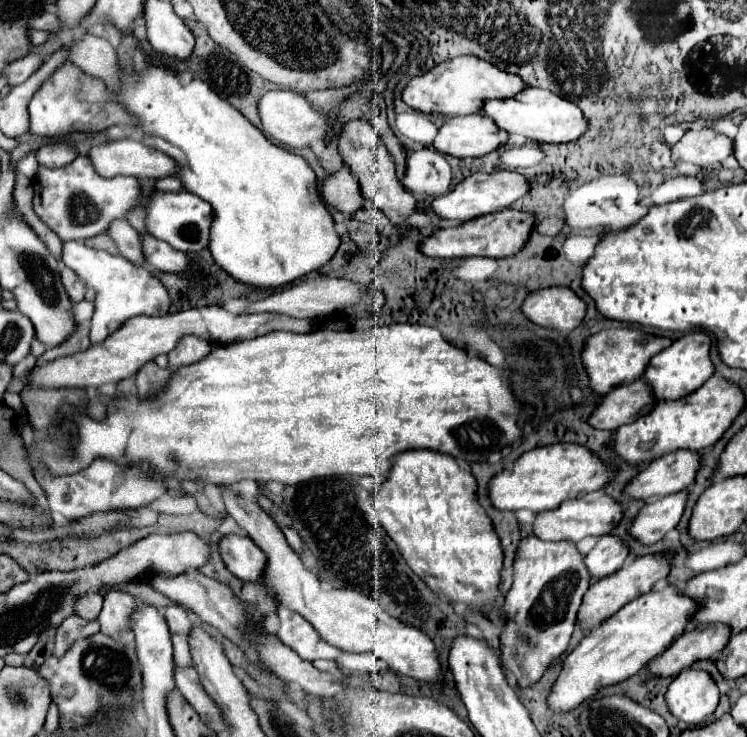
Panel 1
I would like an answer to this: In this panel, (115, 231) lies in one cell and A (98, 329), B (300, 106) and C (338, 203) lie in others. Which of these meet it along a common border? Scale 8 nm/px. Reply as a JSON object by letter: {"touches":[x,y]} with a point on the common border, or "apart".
{"A":{"touches":[130,261]},"B":"apart","C":"apart"}

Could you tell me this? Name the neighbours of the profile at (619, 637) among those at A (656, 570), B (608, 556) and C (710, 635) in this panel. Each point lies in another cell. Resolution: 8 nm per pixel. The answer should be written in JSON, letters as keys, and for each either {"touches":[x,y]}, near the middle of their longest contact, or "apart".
{"A":{"touches":[618,610]},"B":"apart","C":{"touches":[670,644]}}

